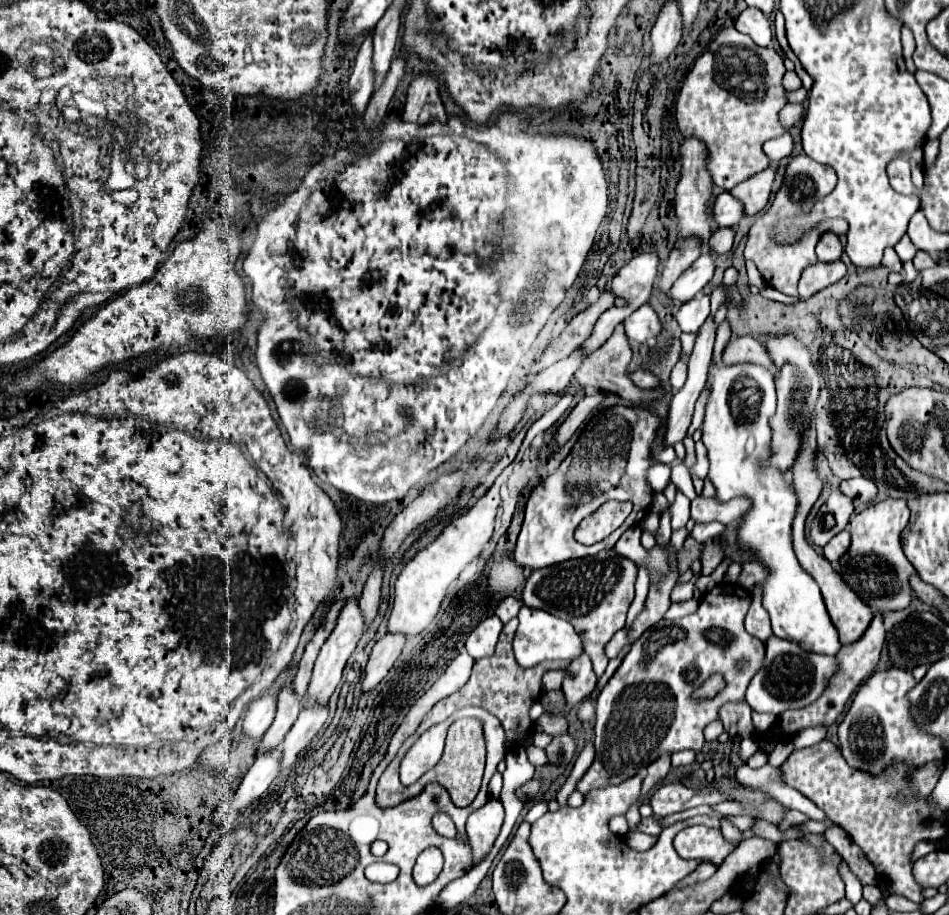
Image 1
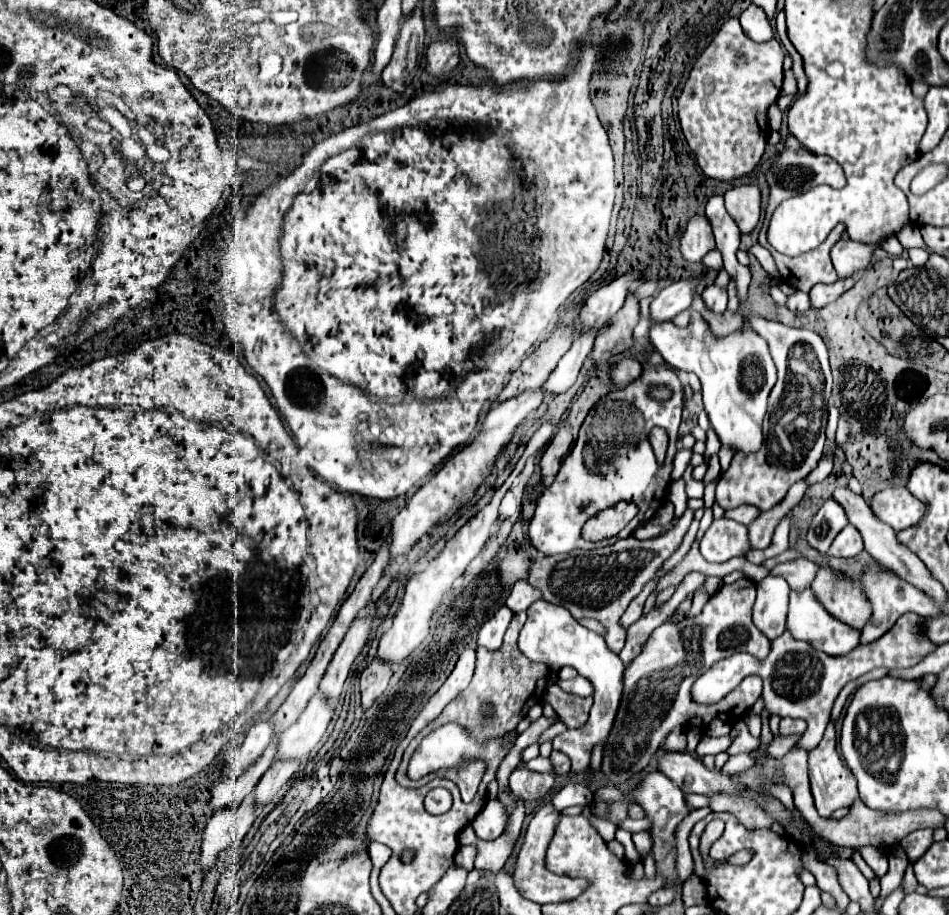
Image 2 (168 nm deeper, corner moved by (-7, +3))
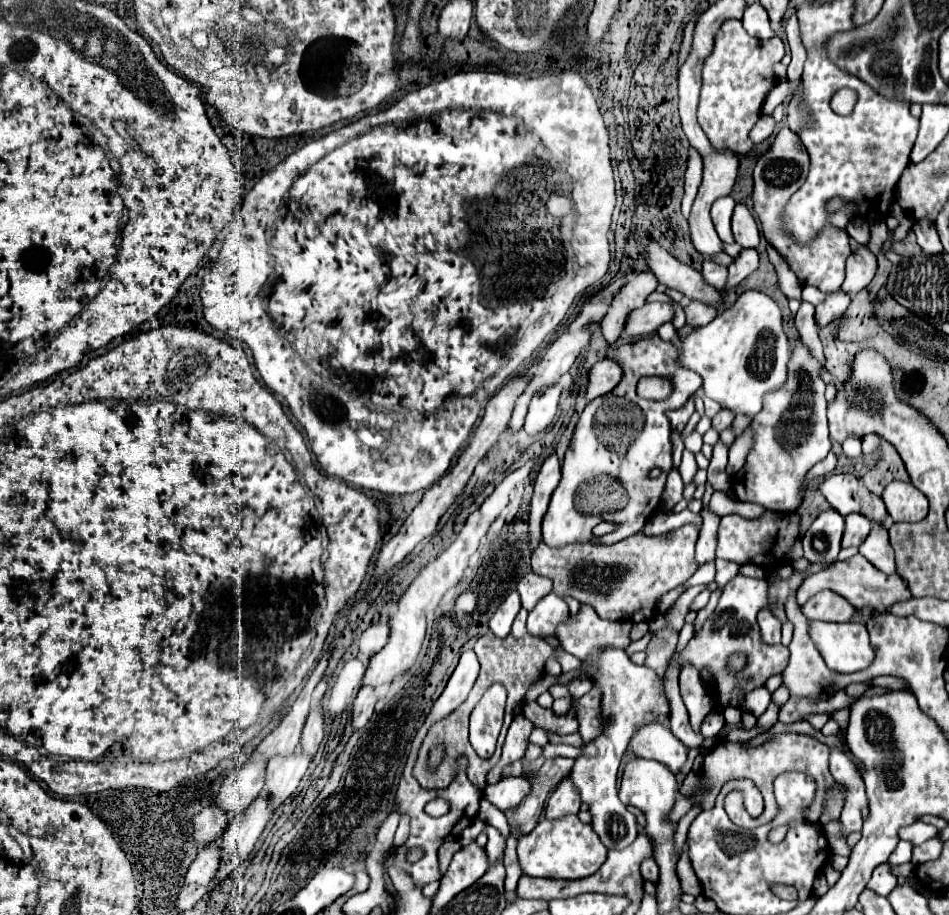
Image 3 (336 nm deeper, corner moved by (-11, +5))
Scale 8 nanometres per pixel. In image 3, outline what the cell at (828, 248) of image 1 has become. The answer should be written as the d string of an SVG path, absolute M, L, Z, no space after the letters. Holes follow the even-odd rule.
M859 247L849 259L847 259L847 277L843 281L843 291L849 295L859 293L865 289L873 275L877 271L877 259L867 247Z

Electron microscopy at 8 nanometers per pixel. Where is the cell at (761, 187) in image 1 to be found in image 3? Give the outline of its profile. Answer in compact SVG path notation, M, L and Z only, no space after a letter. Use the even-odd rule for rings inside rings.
M737 203L733 213L733 237L735 237L735 243L739 243L745 249L755 249L761 241L757 223L743 203Z

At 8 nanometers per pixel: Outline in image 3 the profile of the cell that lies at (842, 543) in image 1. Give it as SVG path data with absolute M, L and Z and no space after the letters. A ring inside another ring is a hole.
M851 513L845 517L845 533L843 533L843 547L859 547L865 539L867 533L871 531L871 521L859 513Z

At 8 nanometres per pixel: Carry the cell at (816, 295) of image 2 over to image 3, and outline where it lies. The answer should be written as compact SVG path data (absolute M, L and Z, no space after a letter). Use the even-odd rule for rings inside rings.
M837 291L837 293L829 293L825 303L817 305L817 311L815 311L815 321L819 327L825 327L829 325L831 321L843 317L843 313L847 311L847 305L851 303L851 297L843 291Z

